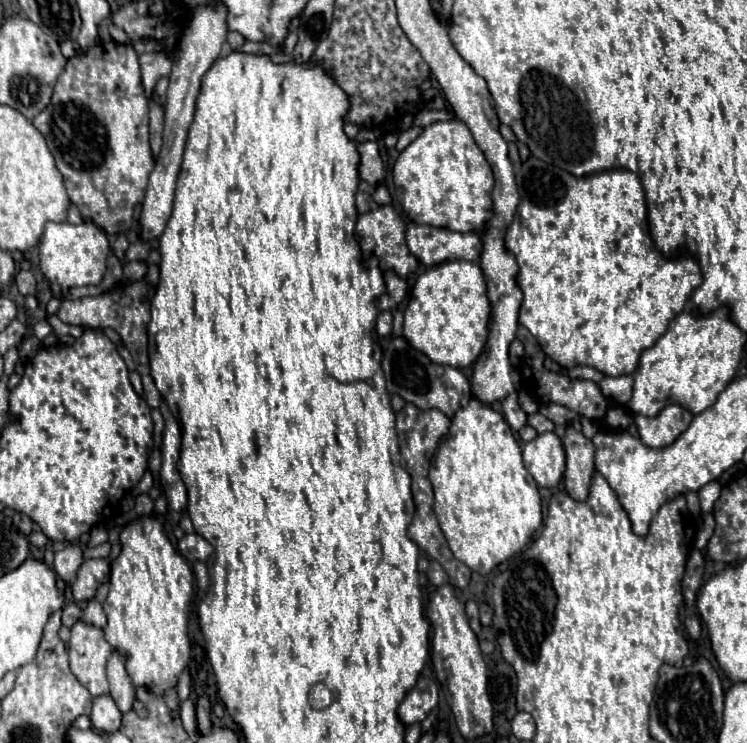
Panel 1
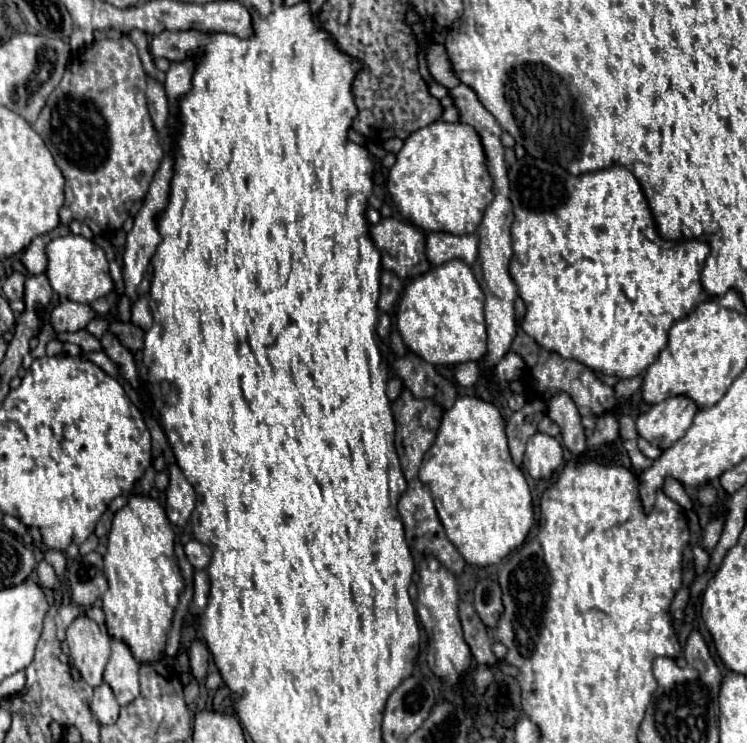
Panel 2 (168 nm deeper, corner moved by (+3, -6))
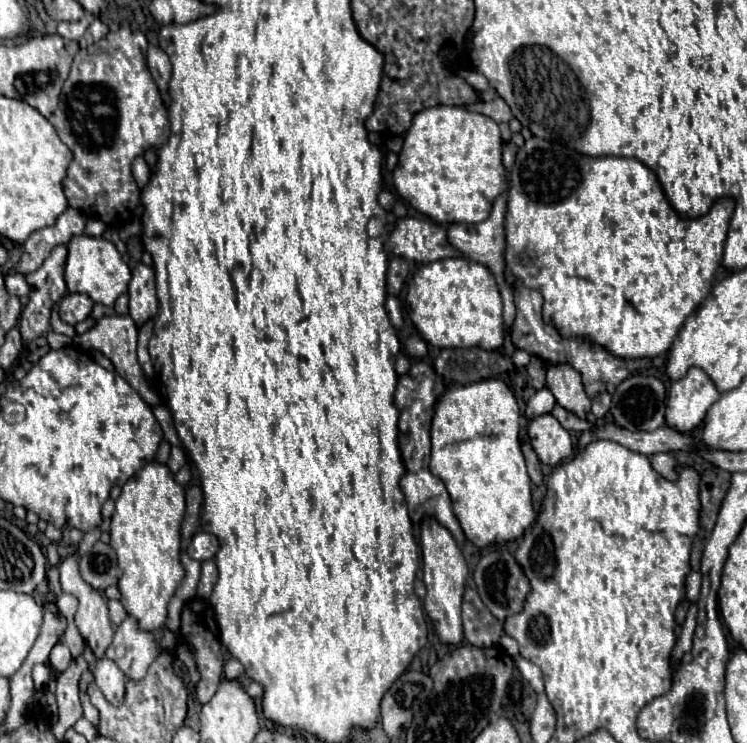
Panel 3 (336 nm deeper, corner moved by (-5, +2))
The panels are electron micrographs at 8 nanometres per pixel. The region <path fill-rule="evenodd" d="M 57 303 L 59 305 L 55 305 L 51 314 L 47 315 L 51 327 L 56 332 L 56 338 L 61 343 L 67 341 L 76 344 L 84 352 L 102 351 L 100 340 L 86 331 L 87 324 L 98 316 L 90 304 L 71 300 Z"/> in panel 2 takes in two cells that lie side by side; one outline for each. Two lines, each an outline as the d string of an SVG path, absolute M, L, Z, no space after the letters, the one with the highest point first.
M71 300L57 301L57 303L59 305L55 305L51 314L47 315L56 334L86 329L87 324L98 316L90 304Z
M81 329L80 331L74 332L63 332L56 334L56 338L61 341L61 343L65 343L66 341L69 343L74 343L82 348L84 352L99 352L102 351L102 346L100 340L91 333L88 333L86 329Z

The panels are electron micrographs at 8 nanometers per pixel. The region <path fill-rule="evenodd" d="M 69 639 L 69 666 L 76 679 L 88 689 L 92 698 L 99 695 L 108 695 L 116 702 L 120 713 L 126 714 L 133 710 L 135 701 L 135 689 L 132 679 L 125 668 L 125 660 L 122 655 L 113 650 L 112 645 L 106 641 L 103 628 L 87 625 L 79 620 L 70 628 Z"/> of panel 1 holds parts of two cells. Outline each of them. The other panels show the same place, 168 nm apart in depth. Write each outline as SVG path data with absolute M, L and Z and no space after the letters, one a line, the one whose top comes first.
M79 620L70 628L69 666L76 679L92 698L109 694L106 667L113 647L106 641L103 628Z
M115 650L107 663L106 675L109 682L109 694L116 702L116 707L122 714L129 713L130 710L133 710L136 688L126 671L125 660Z

